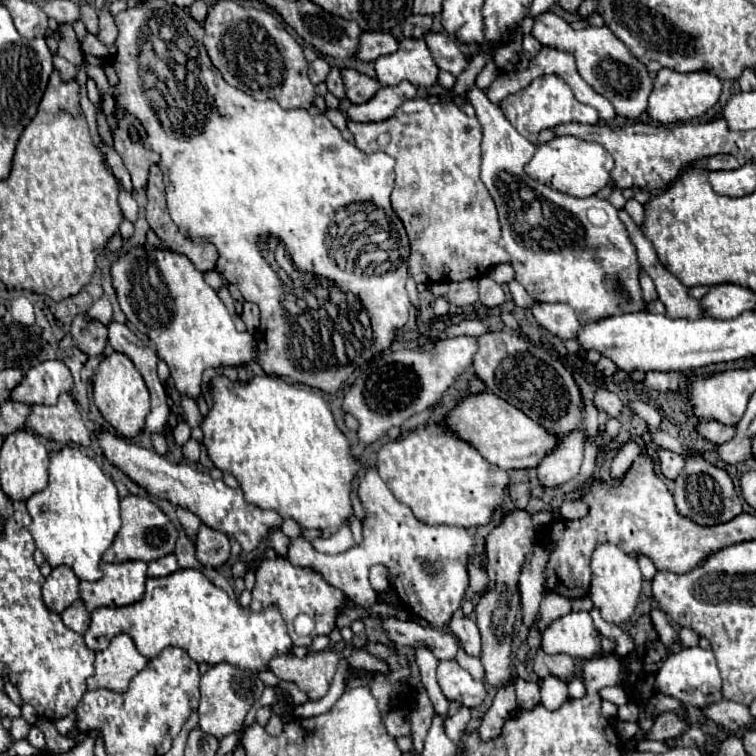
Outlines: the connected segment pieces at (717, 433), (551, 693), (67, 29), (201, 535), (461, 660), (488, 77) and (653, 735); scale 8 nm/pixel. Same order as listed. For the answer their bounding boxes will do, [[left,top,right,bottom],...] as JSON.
[[695,419,735,445],[539,675,569,711],[57,23,83,73],[195,525,229,569],[455,649,485,681],[475,61,499,89],[645,713,685,741]]

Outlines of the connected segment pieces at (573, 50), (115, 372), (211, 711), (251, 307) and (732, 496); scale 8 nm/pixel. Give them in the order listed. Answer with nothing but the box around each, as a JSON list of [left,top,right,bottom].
[[533,11,653,119],[93,351,149,437],[197,663,265,739],[241,303,259,333],[673,459,741,525]]

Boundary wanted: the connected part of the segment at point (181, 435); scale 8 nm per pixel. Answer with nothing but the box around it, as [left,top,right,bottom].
[173,421,191,447]

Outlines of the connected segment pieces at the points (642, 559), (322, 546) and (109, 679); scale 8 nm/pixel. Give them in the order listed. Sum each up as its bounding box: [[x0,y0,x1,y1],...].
[[637,555,657,579],[313,525,355,555],[87,635,149,693]]

